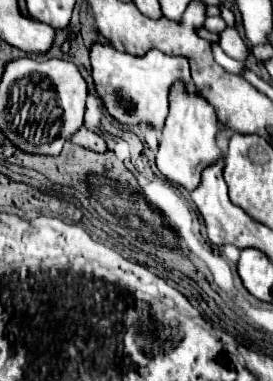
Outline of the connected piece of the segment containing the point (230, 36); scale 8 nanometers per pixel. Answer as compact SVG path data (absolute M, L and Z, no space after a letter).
M226 27L222 33L220 33L220 47L234 59L238 61L244 61L246 55L248 55L248 49L242 41L242 37L238 35L238 29L236 27Z

